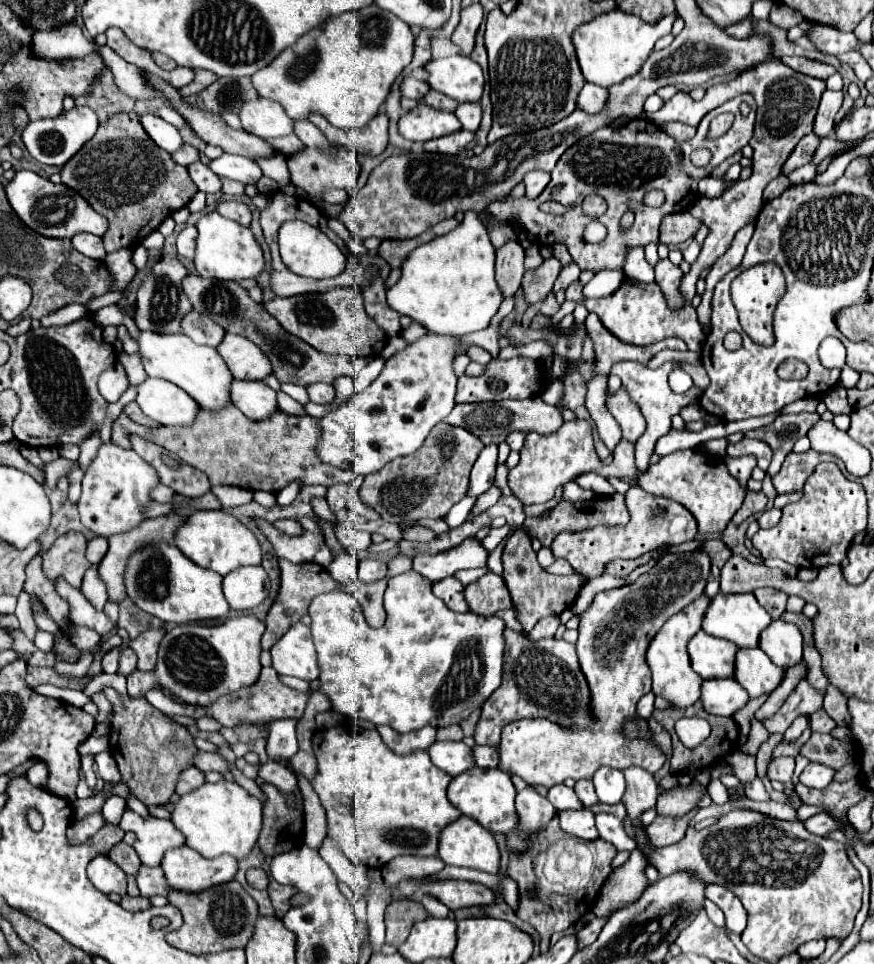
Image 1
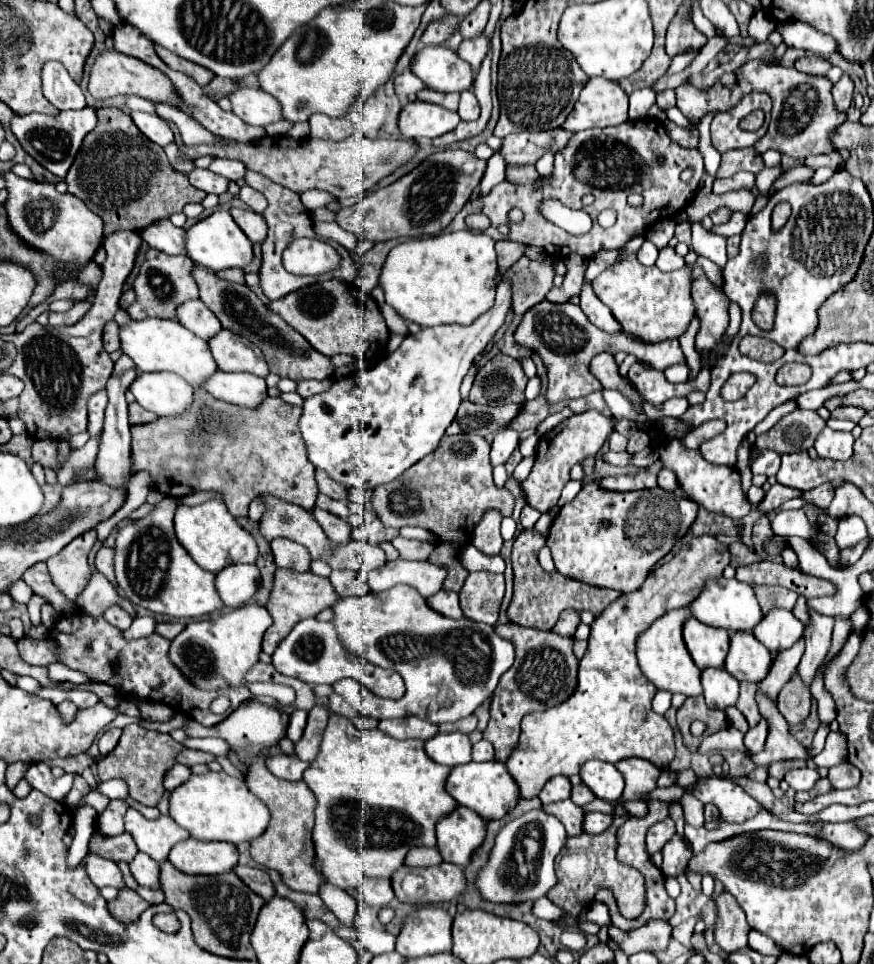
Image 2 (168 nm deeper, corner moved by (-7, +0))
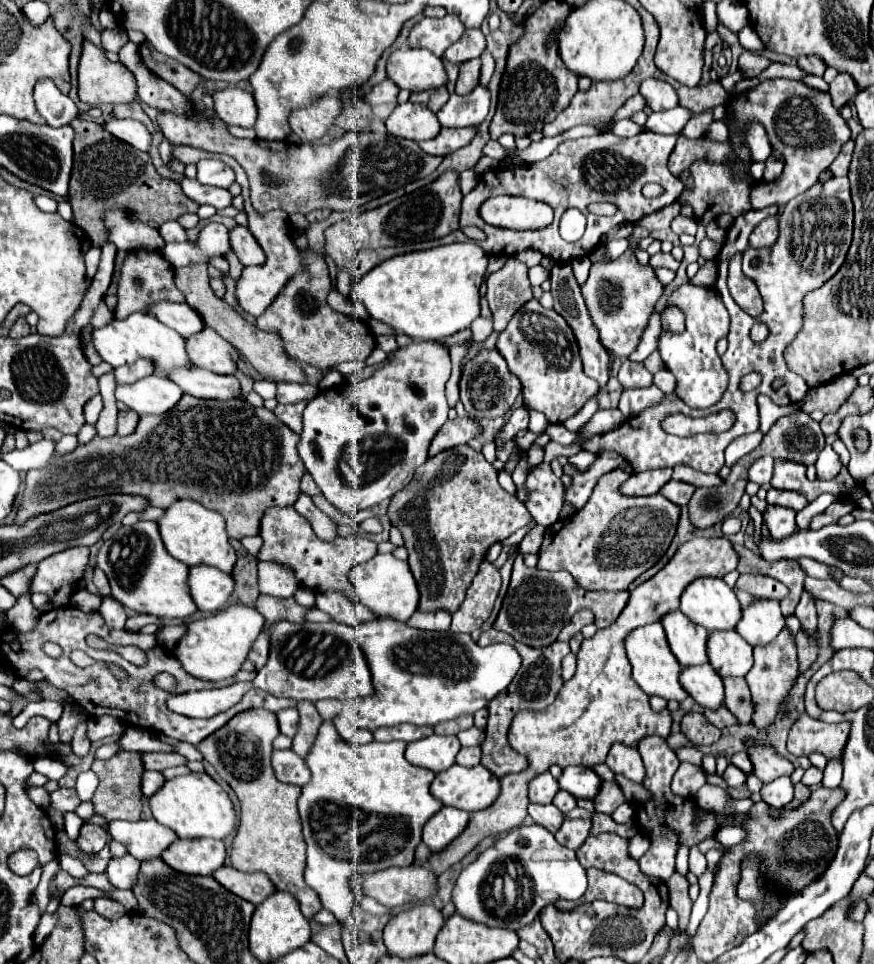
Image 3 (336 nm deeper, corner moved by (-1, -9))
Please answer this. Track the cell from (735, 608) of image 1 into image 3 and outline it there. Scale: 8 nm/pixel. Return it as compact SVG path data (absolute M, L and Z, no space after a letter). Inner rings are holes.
M700 578L688 584L680 598L680 612L708 632L732 630L740 622L742 606L722 578Z

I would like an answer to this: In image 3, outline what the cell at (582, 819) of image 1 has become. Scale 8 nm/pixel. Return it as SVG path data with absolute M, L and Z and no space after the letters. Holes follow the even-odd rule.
M530 804L528 806L528 814L532 816L532 820L544 828L548 828L552 834L556 830L560 830L562 822L564 822L564 814L554 806L554 804L546 804L546 806L540 806L540 804Z

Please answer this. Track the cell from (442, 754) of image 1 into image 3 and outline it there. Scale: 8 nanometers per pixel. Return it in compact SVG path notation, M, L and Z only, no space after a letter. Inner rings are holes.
M428 736L408 744L406 760L414 766L428 768L432 772L448 770L456 762L456 754L460 750L460 742L456 736Z

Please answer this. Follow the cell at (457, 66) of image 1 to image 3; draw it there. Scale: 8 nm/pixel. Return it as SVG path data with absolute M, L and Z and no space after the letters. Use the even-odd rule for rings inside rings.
M400 48L388 58L388 78L408 92L438 90L448 84L442 58L424 48Z

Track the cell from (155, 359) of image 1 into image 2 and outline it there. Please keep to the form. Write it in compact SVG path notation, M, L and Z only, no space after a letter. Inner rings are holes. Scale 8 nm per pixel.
M148 317L142 321L128 321L126 325L120 325L120 349L124 355L128 355L140 371L174 371L180 377L184 377L190 385L200 387L214 369L212 353L208 349L208 343L202 341L198 335L188 331L184 325L180 325L176 319L158 319Z

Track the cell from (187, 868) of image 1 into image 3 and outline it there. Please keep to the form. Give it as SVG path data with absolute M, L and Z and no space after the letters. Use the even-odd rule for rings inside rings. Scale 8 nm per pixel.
M178 838L168 850L164 850L162 860L176 872L190 876L212 876L226 860L226 848L222 840Z

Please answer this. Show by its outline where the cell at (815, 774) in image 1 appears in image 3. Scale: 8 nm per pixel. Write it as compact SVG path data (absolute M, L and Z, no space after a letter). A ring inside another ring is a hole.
M790 776L776 778L776 782L764 784L764 788L762 788L762 800L770 806L784 808L784 804L788 804L792 798L794 798L794 784L792 784Z

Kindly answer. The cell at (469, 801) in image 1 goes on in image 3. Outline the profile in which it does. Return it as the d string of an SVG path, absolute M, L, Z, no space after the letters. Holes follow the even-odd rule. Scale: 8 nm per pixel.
M454 764L436 774L430 792L444 806L478 812L496 802L500 794L500 780L480 764L472 768Z

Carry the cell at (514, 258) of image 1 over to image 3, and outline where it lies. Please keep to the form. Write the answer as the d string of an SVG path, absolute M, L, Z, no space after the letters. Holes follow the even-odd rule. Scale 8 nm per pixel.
M414 340L408 346L392 352L392 358L370 378L358 384L342 382L334 388L322 390L306 404L304 428L296 450L328 502L352 516L392 498L412 480L414 470L428 458L432 438L448 420L446 382L450 374L452 362L448 346L438 340Z

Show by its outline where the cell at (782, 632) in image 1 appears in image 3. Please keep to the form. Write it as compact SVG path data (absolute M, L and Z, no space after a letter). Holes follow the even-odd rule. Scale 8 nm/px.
M756 600L742 610L736 632L752 646L766 646L784 628L784 616L776 600Z

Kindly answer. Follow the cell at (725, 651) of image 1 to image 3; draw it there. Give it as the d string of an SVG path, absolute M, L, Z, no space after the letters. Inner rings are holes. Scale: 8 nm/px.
M680 610L666 614L660 622L666 630L672 654L682 666L708 664L708 630L690 622Z

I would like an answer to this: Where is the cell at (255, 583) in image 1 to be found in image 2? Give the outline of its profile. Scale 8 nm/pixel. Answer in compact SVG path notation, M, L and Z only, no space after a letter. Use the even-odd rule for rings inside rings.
M226 565L216 573L216 591L224 605L240 607L256 593L260 571L256 565Z

